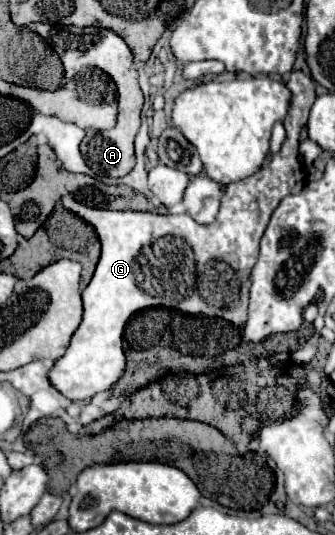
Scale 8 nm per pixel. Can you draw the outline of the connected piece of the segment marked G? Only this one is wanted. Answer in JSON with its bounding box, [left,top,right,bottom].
[48,71,316,401]

